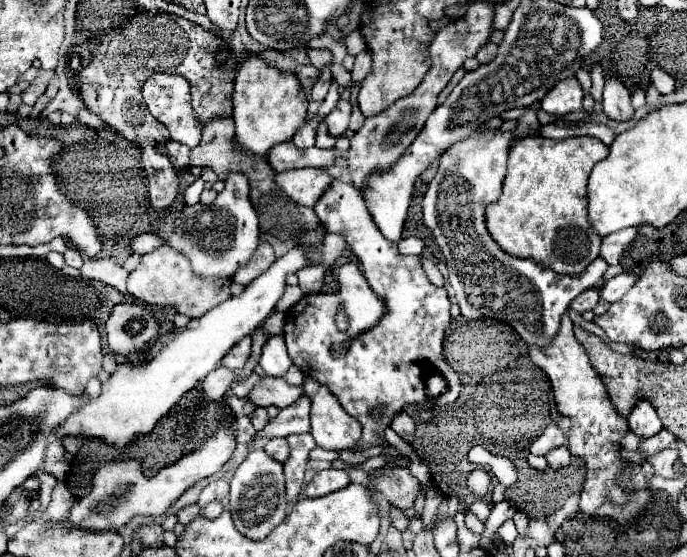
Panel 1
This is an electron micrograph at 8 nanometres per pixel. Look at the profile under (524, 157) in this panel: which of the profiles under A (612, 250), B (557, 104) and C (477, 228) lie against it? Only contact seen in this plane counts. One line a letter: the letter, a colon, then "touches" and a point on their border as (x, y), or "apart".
A: touches (599, 247)
B: apart
C: touches (487, 228)

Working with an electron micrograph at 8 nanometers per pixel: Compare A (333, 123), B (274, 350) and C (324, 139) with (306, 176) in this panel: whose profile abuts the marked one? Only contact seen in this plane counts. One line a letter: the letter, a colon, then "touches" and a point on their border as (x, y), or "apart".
A: apart
B: apart
C: apart

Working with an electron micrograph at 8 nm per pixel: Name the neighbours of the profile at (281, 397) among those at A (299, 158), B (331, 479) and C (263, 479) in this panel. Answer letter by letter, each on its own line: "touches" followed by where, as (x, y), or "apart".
A: apart
B: apart
C: apart

